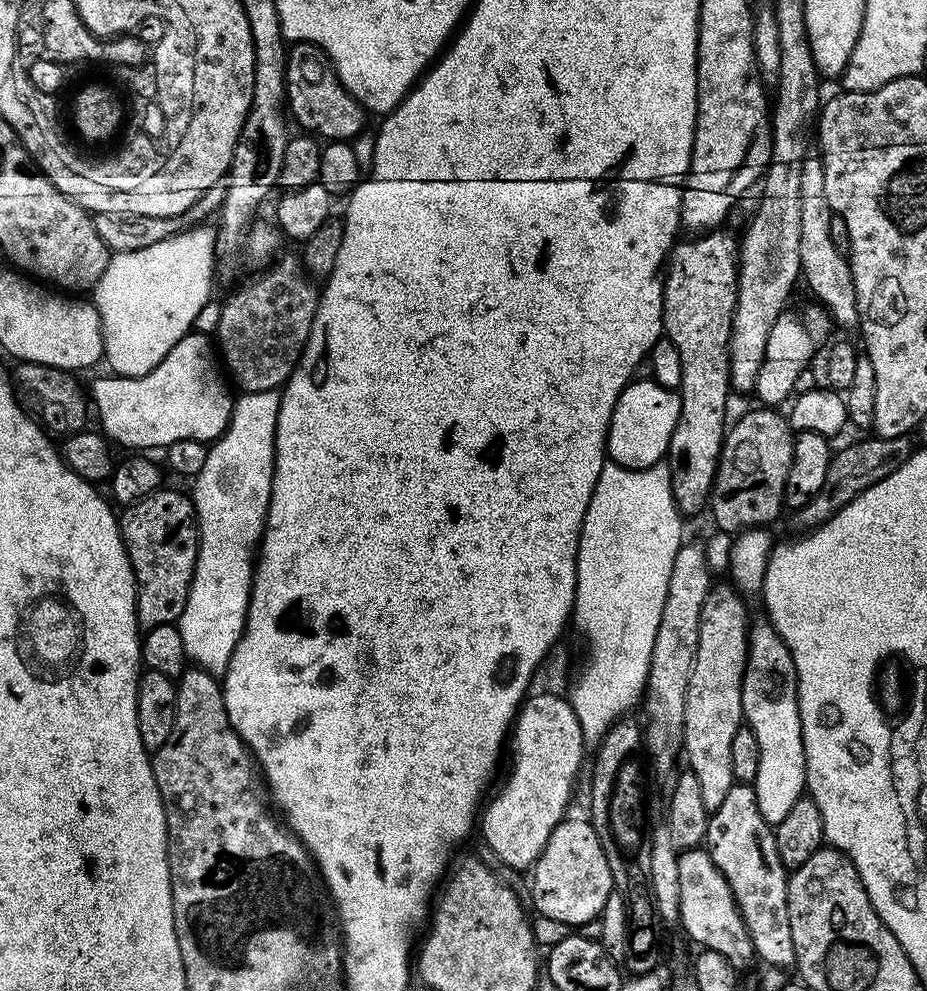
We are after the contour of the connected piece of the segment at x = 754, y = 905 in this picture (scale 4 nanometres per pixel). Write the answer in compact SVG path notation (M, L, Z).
M733 783L722 806L709 815L706 850L734 894L756 956L764 959L765 965L791 969L796 959L788 913L790 872L784 867L782 858L778 858L775 831L764 821L762 814L758 814L756 789L752 784Z

